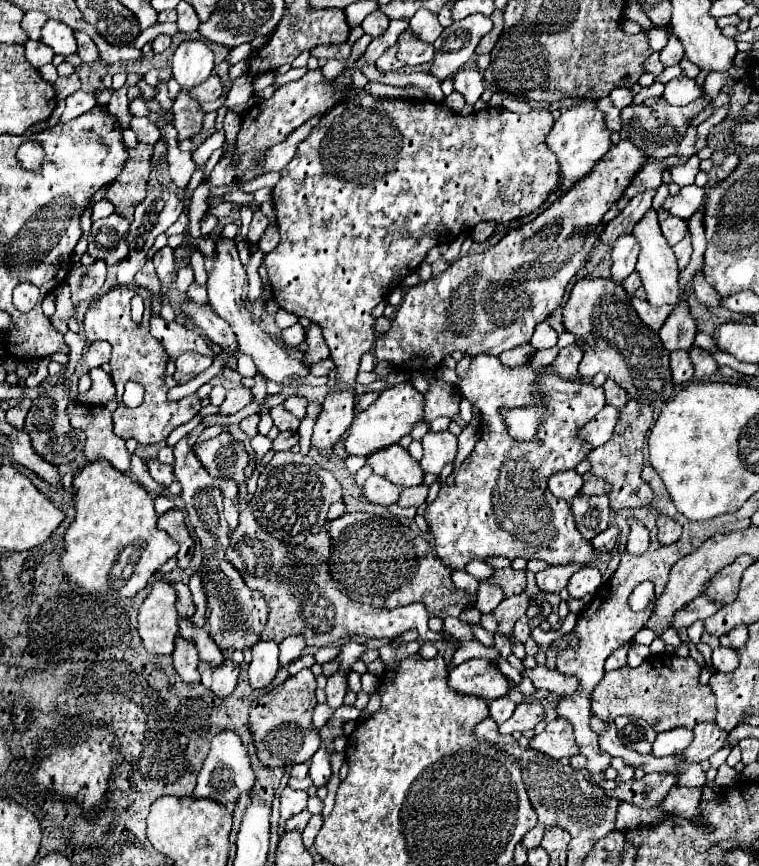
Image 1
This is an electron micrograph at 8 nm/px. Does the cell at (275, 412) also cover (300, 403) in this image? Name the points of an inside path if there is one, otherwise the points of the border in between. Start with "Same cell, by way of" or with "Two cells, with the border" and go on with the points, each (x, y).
Two cells, with the border (283, 404), (285, 408), (288, 411), (290, 411), (290, 413), (293, 413), (296, 417), (298, 417), (298, 419), (301, 420)

